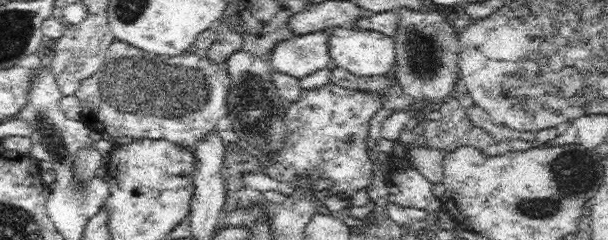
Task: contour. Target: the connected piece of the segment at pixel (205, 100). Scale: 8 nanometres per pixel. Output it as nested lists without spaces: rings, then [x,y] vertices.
[[[116,39],[105,53],[102,68],[83,81],[73,95],[79,98],[81,104],[81,121],[88,125],[92,132],[107,132],[112,139],[119,141],[163,139],[189,149],[198,144],[204,136],[208,136],[208,132],[215,130],[218,121],[226,116],[226,95],[229,88],[228,70],[210,61],[205,54],[185,51],[172,57],[154,55]]]

